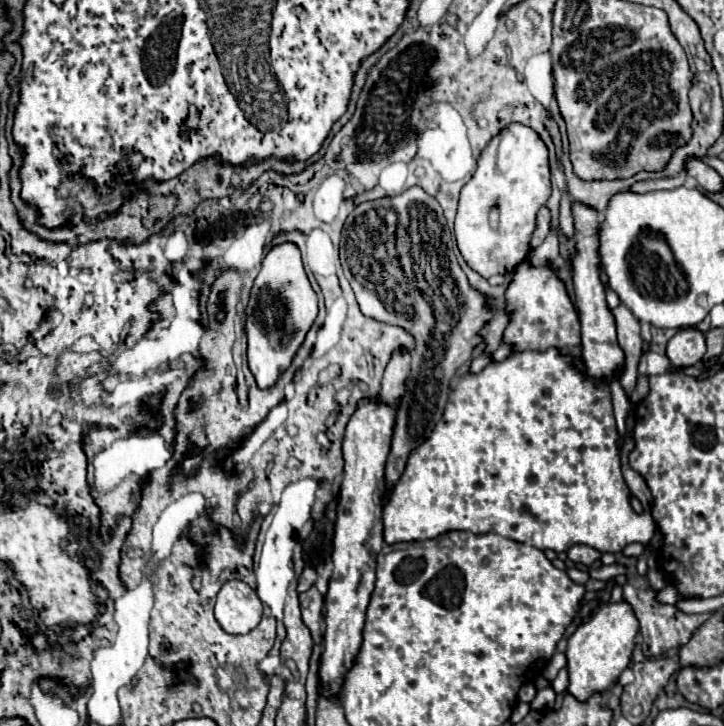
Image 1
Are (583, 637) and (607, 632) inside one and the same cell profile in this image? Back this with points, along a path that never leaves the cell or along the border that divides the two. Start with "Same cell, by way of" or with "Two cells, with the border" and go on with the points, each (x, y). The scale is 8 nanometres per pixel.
Same cell, by way of (584, 631)

